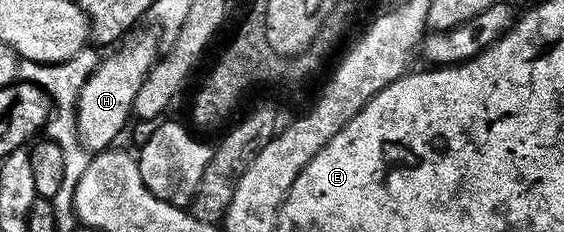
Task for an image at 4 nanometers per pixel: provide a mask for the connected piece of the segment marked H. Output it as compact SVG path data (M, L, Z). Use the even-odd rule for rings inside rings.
M140 33L129 39L134 41L126 40L116 50L118 53L114 57L106 56L81 92L81 99L77 104L77 137L81 140L81 146L90 154L103 153L116 146L113 144L116 143L117 136L124 131L129 117L131 121L134 116L135 99L149 77L149 72L159 60L156 39L149 33Z

